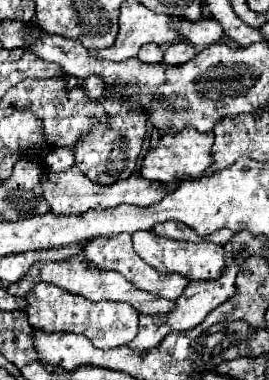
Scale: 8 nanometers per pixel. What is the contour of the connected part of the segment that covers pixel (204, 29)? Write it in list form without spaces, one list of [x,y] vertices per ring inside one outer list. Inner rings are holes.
[[[174,19],[174,21],[178,27],[178,33],[192,45],[208,47],[208,45],[220,43],[224,37],[220,23],[214,23],[214,19],[200,19],[194,23],[186,23],[184,19]]]

